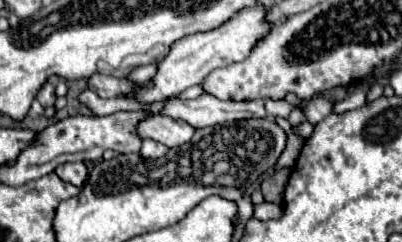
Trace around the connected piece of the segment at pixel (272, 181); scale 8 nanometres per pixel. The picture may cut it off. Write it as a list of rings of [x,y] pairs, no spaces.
[[[281,168],[271,178],[261,182],[261,192],[267,202],[275,202],[275,204],[283,202],[283,188],[287,186],[289,174],[291,174],[291,168]]]

